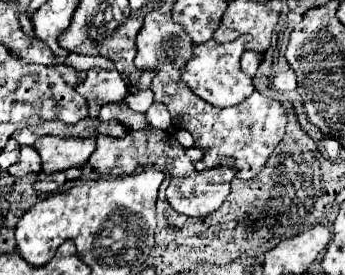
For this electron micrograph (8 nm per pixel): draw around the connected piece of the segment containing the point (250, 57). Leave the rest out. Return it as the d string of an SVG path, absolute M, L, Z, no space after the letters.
M245 51L241 57L241 69L251 77L255 77L259 63L261 63L261 53L257 51Z

